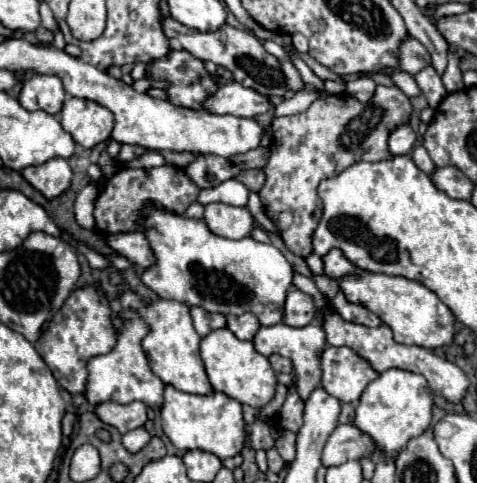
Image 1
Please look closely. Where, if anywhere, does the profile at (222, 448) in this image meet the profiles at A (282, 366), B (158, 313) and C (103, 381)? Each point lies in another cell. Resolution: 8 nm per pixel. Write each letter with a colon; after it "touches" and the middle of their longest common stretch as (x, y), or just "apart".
A: apart
B: touches (187, 392)
C: touches (163, 398)

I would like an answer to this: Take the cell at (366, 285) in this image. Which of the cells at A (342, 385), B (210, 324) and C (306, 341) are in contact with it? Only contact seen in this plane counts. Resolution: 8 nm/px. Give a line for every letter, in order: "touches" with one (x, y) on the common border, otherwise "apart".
A: apart
B: apart
C: apart

